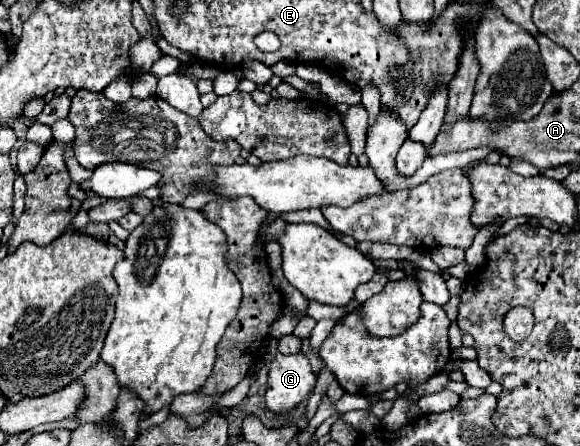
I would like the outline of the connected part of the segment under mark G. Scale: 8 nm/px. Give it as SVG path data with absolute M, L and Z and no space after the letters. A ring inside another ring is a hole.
M276 348L270 349L273 351L269 351L270 376L264 400L270 412L286 414L310 396L316 386L316 374L304 354L284 356Z

